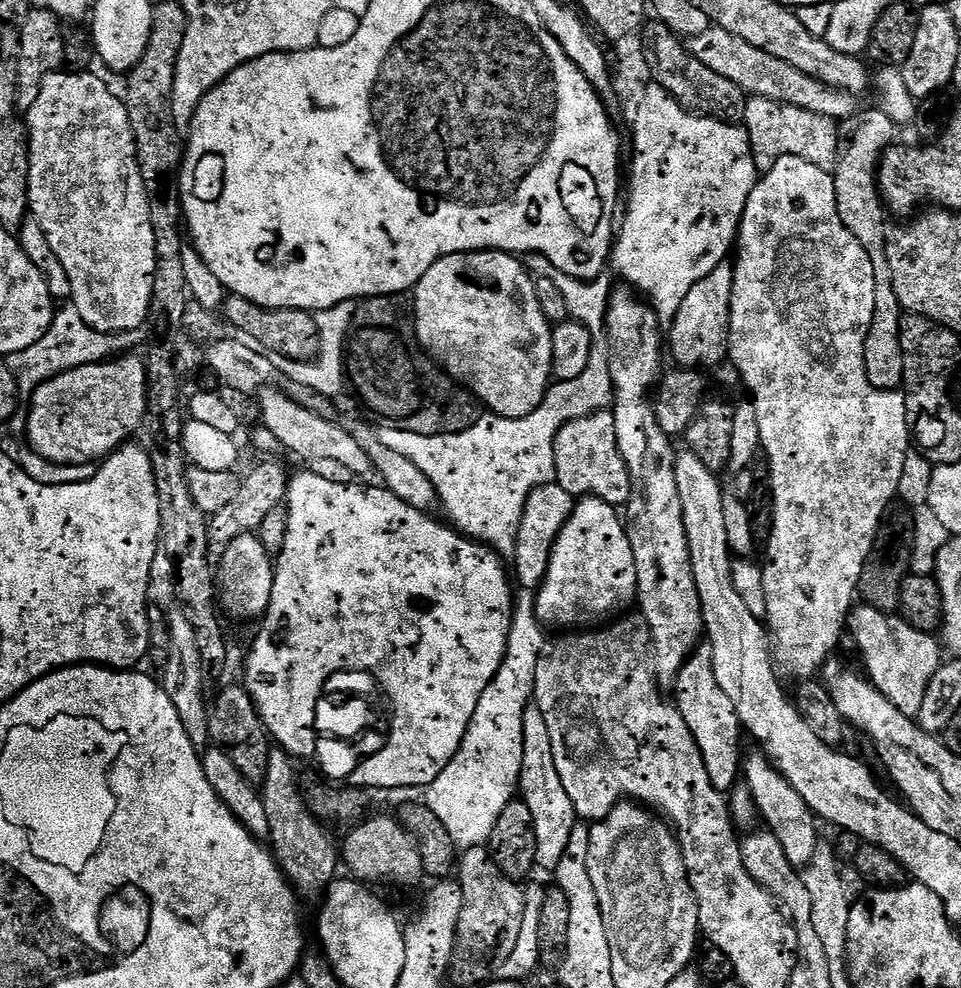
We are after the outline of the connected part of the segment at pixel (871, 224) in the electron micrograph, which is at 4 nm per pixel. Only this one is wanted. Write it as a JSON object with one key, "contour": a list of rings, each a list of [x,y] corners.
{"contour":[[[879,107],[869,112],[857,111],[839,125],[838,133],[842,141],[836,167],[832,172],[834,194],[838,218],[862,242],[866,254],[870,254],[870,262],[874,266],[876,281],[874,282],[874,318],[868,327],[864,343],[864,366],[866,378],[870,378],[870,386],[882,392],[899,389],[904,383],[904,367],[902,366],[902,350],[900,349],[900,317],[902,309],[892,289],[892,276],[888,273],[888,263],[884,253],[884,237],[886,235],[886,205],[880,194],[878,169],[880,158],[885,151],[893,147],[892,140],[898,132],[896,125]]]}

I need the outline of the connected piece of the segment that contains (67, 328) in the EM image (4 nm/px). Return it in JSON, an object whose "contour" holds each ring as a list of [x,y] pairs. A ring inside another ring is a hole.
{"contour":[[[71,302],[65,303],[61,308],[64,309],[61,312],[59,309],[53,315],[52,325],[46,330],[46,334],[42,334],[42,338],[38,338],[38,342],[34,342],[34,346],[7,357],[9,368],[16,375],[21,397],[31,397],[39,384],[53,380],[58,374],[69,372],[78,366],[99,364],[101,360],[109,359],[117,351],[116,344],[125,344],[128,347],[125,349],[136,350],[140,343],[143,345],[149,339],[150,332],[147,327],[125,332],[99,332],[84,321],[82,314],[78,314]]]}

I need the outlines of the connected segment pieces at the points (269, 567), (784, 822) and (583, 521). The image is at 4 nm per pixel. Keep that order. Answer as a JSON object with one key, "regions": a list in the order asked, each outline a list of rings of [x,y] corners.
{"regions":[[[[240,535],[234,542],[225,545],[223,556],[216,566],[217,601],[221,611],[236,620],[255,621],[263,617],[273,592],[275,563],[271,553],[265,550],[259,535]]],[[[756,750],[752,757],[745,759],[742,764],[742,778],[746,787],[751,791],[752,800],[756,803],[759,819],[765,820],[767,831],[774,833],[778,842],[782,842],[782,850],[786,850],[786,858],[798,870],[807,868],[814,858],[814,850],[818,843],[816,837],[817,817],[802,802],[802,794],[786,782],[783,774],[776,769],[775,764],[764,755],[763,751]]],[[[585,496],[575,501],[573,513],[553,543],[544,581],[535,593],[534,611],[541,624],[549,629],[592,630],[603,625],[611,612],[628,608],[631,604],[633,607],[637,603],[638,566],[634,562],[634,550],[630,546],[625,521],[618,513],[615,507],[598,497]]]]}

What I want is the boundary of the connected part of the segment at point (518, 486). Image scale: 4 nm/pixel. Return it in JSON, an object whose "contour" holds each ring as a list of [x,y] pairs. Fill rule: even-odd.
{"contour":[[[585,374],[573,380],[553,383],[544,393],[543,402],[529,416],[517,420],[484,414],[465,432],[449,436],[423,436],[391,426],[379,429],[378,435],[382,446],[394,450],[394,454],[402,454],[402,458],[410,458],[410,462],[414,462],[414,466],[418,466],[418,470],[426,474],[426,478],[436,491],[439,507],[441,509],[444,507],[445,514],[449,516],[447,519],[463,535],[491,548],[502,558],[512,558],[515,556],[518,532],[527,498],[536,487],[553,483],[556,479],[554,442],[560,428],[566,426],[572,419],[582,418],[600,409],[607,409],[613,403],[612,385],[603,375],[600,376]]]}

